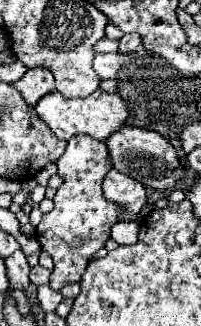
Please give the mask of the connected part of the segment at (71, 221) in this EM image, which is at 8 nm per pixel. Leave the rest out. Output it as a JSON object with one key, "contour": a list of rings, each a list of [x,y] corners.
{"contour":[[[76,135],[68,141],[66,151],[58,159],[58,175],[64,179],[54,195],[54,209],[42,217],[36,227],[36,239],[42,249],[52,257],[54,269],[50,275],[50,287],[60,291],[66,283],[78,283],[86,271],[90,259],[110,239],[110,227],[124,213],[118,203],[108,203],[102,195],[102,179],[110,171],[106,143],[88,135]]]}

